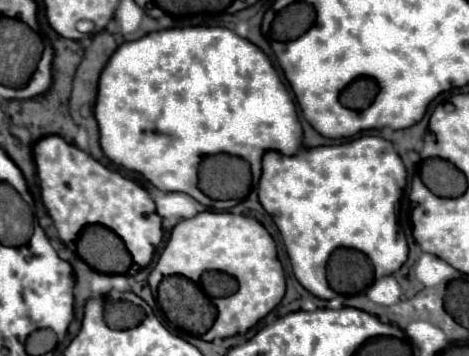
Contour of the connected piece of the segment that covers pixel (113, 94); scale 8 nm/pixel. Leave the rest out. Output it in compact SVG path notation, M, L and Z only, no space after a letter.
M226 27L164 29L122 43L100 73L94 117L100 129L102 151L110 161L142 173L160 191L182 191L218 211L231 209L235 200L212 201L200 193L198 163L202 155L230 153L244 157L250 164L253 184L257 185L260 161L266 149L294 155L302 145L302 127L296 117L296 107L270 59L256 45Z

